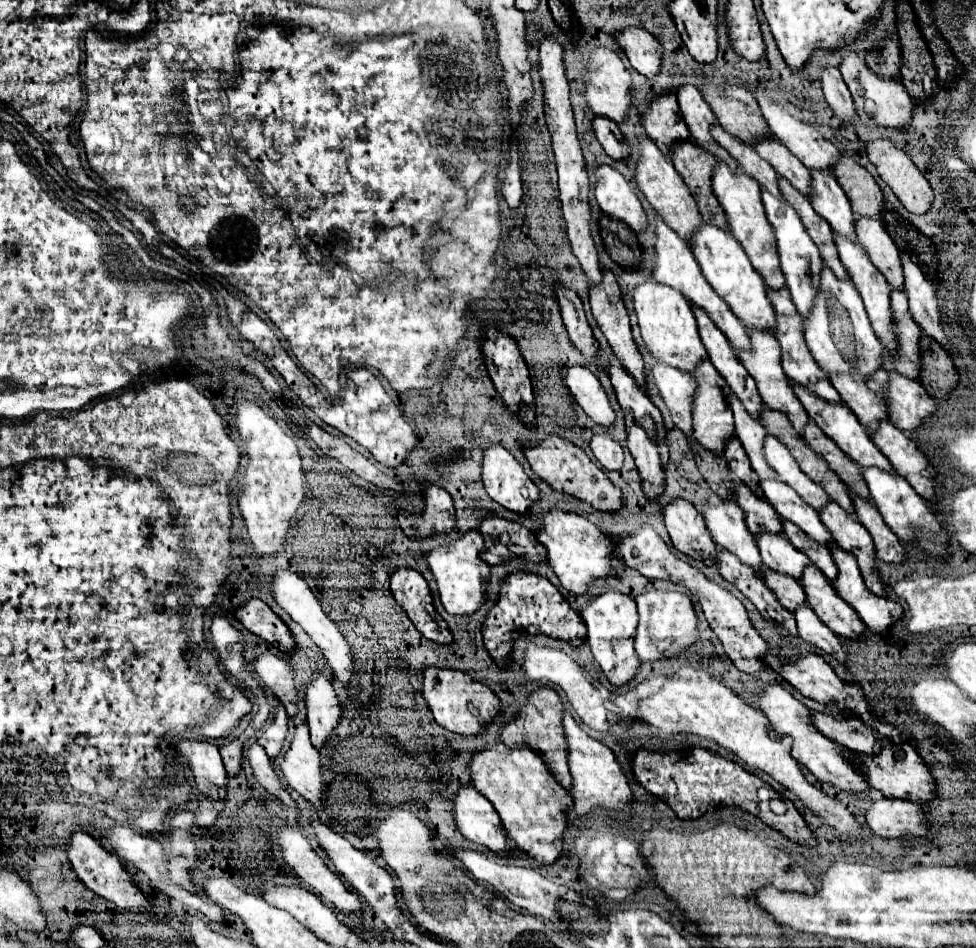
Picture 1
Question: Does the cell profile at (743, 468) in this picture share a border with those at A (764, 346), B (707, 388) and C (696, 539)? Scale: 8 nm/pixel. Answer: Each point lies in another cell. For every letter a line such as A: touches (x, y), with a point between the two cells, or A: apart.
A: apart
B: touches (725, 443)
C: apart

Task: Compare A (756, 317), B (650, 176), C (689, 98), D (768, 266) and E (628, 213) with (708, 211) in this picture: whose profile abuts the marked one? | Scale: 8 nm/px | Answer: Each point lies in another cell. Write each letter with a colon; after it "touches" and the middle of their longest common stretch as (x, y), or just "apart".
A: touches (715, 225)
B: touches (686, 187)
C: touches (705, 148)
D: touches (717, 199)
E: apart

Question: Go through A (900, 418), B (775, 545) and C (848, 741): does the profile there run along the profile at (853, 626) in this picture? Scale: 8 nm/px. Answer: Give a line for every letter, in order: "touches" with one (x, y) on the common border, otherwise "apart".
A: apart
B: touches (803, 571)
C: apart

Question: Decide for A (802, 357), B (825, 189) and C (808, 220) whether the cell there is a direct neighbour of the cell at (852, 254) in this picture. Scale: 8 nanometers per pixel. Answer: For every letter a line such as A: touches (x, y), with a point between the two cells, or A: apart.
A: apart
B: touches (846, 237)
C: touches (840, 258)

